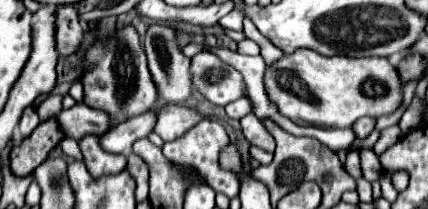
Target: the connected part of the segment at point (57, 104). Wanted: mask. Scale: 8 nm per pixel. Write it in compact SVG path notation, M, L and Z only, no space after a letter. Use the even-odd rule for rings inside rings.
M48 96L46 100L40 102L38 112L40 112L40 110L42 110L42 114L40 114L40 120L42 120L42 122L46 122L48 118L54 118L54 116L62 110L62 98L58 98L58 96Z

